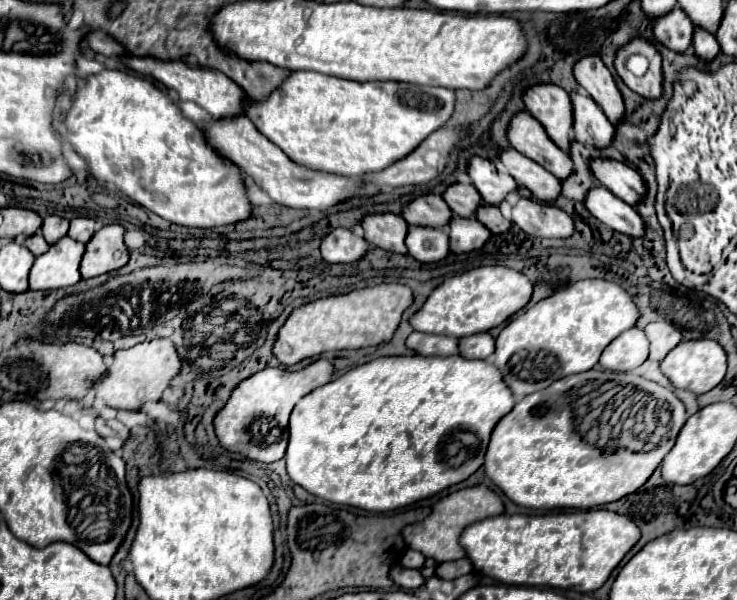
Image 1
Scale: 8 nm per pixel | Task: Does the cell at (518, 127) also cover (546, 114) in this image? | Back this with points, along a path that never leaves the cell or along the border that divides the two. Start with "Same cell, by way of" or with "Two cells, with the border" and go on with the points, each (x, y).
Two cells, with the border (526, 110), (542, 124), (546, 133), (548, 133), (548, 137), (562, 151), (568, 152)

